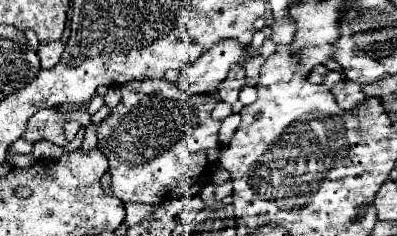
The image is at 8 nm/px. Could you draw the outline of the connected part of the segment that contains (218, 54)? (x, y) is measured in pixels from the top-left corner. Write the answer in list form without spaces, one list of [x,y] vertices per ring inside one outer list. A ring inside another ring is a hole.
[[[235,40],[217,42],[211,50],[207,50],[197,62],[193,62],[189,68],[185,68],[179,76],[177,86],[189,94],[215,94],[217,84],[223,82],[223,78],[229,72],[231,64],[245,64],[247,48],[239,46]]]

